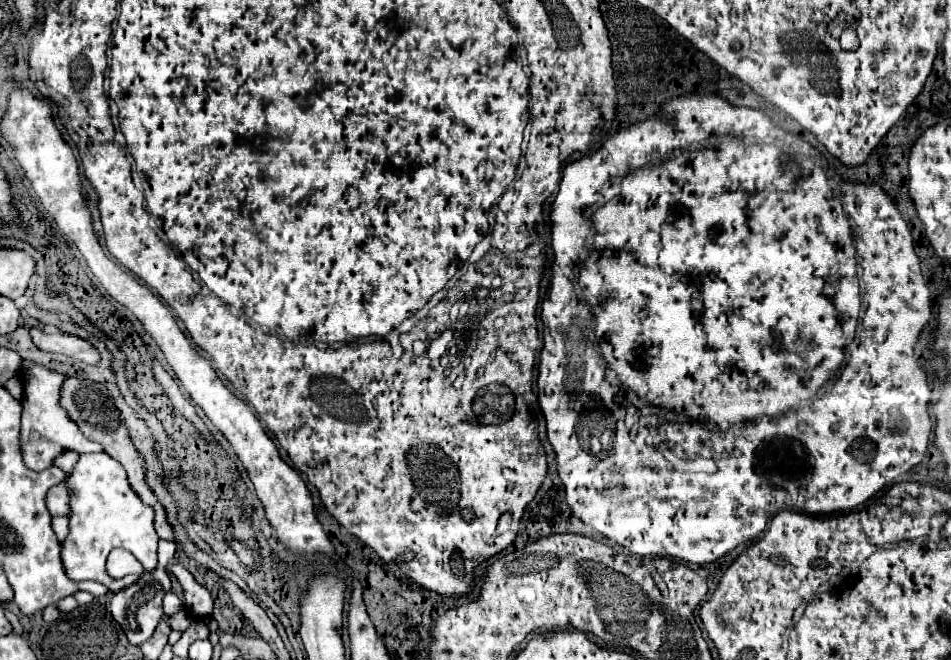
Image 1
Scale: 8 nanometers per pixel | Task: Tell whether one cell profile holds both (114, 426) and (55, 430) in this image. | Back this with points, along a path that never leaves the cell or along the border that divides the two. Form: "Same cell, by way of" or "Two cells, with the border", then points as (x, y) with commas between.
Two cells, with the border (65, 378), (60, 389), (59, 406), (67, 412), (68, 417), (75, 424), (78, 424), (83, 436), (86, 436), (93, 442), (102, 444), (104, 451)

